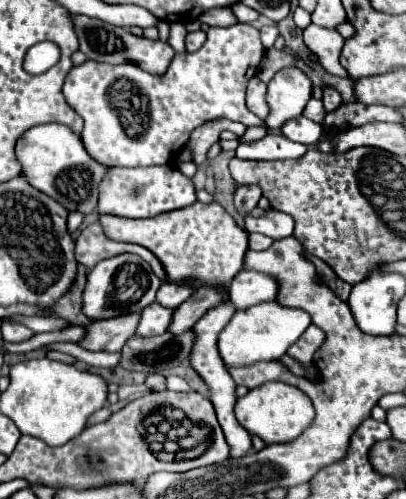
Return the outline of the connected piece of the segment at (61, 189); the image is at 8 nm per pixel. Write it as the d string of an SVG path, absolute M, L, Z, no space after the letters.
M49 122L29 128L17 140L17 158L23 166L23 174L27 176L27 180L37 190L61 202L67 210L79 210L83 214L89 214L97 208L97 188L109 168L99 164L85 152L81 136L75 134L69 126Z

